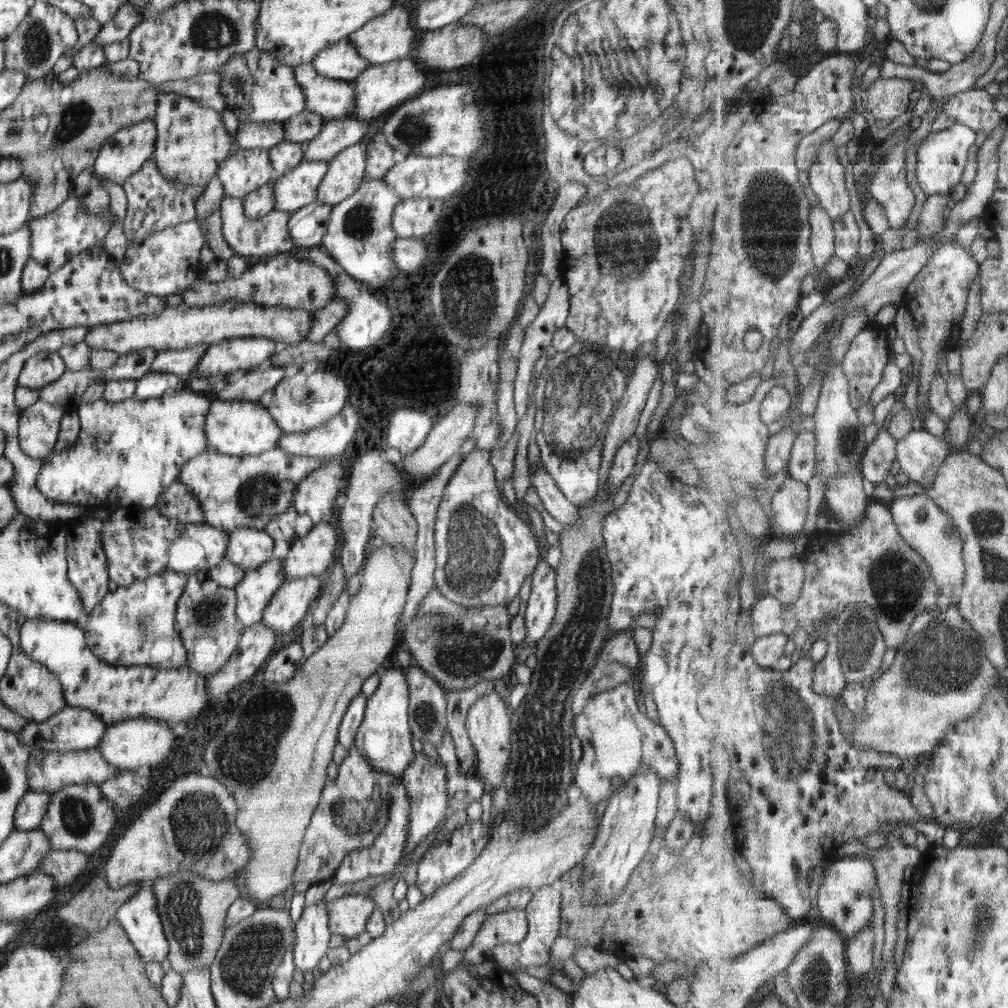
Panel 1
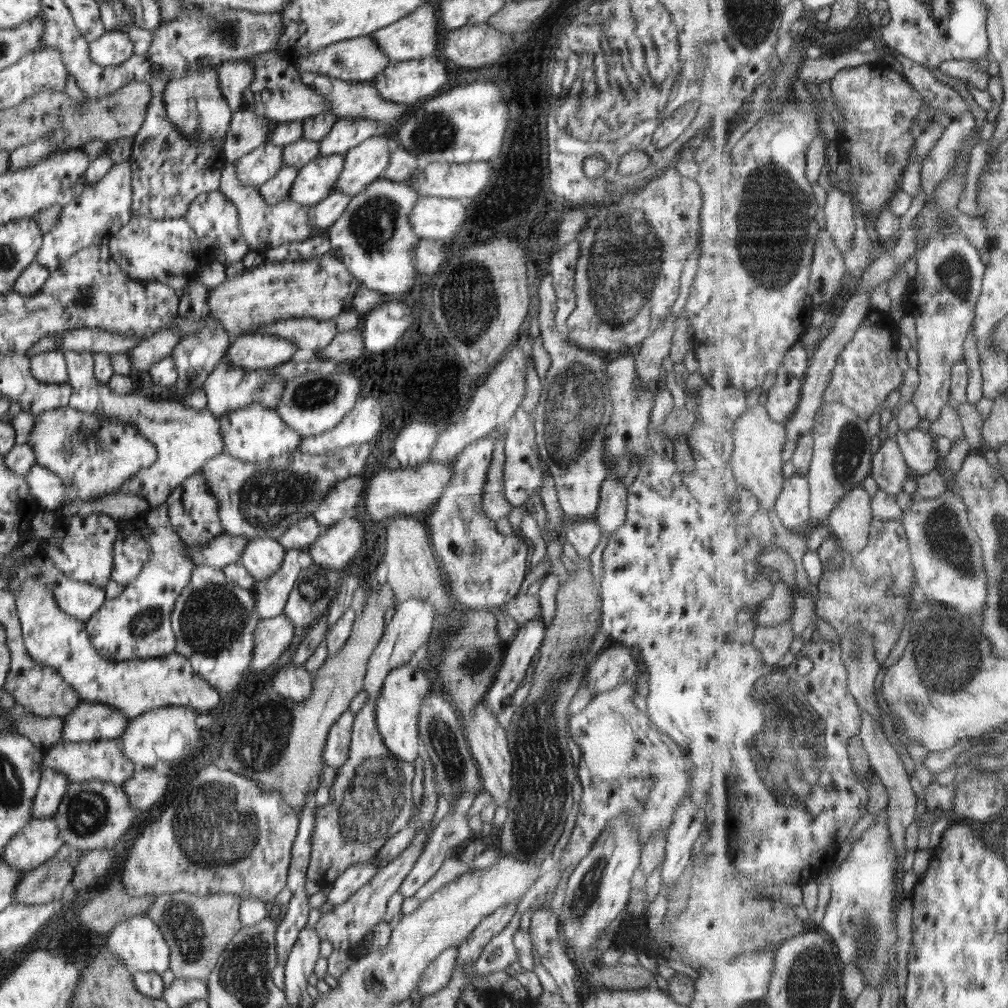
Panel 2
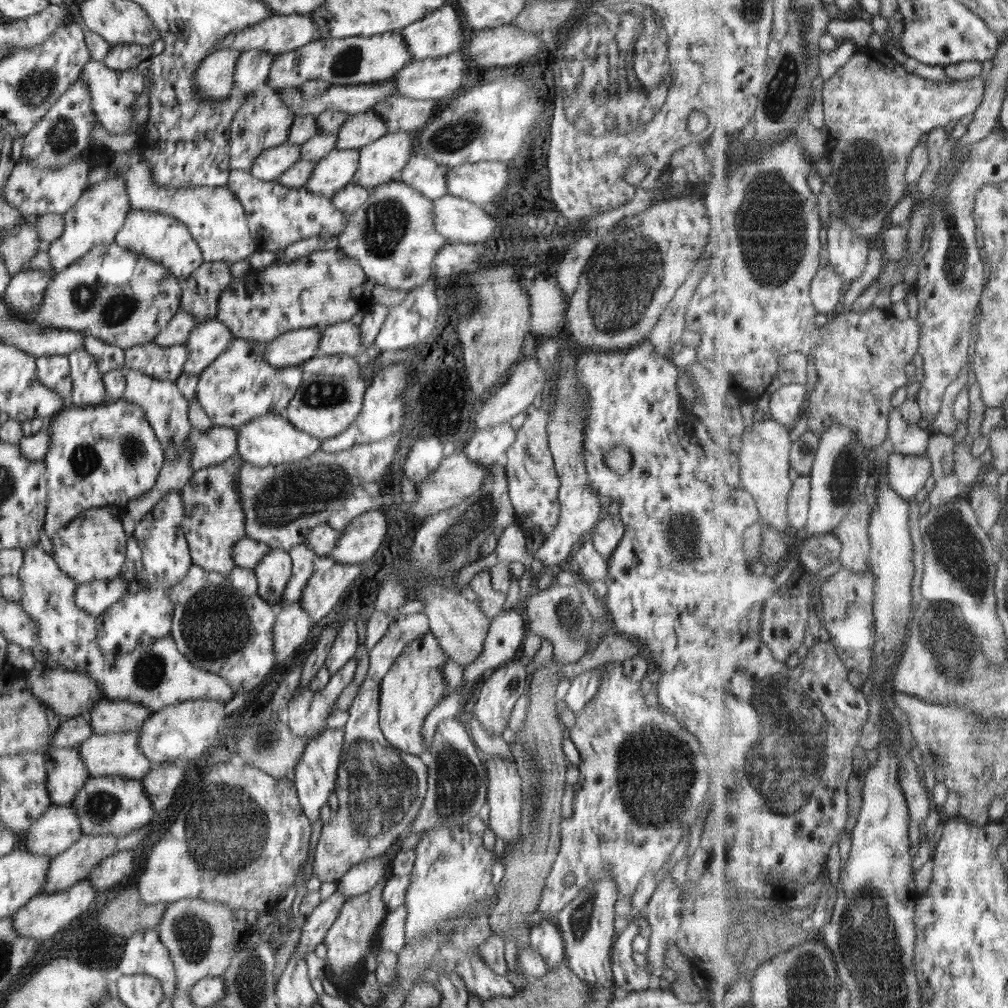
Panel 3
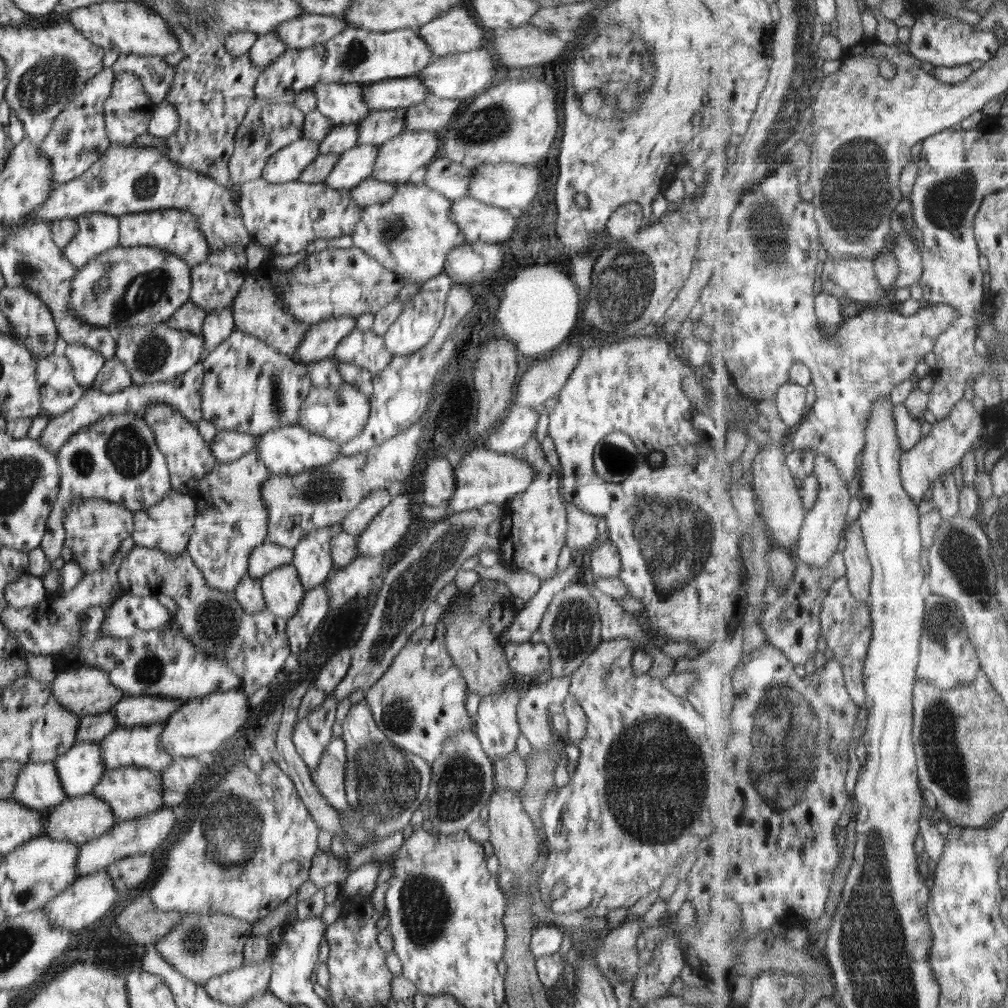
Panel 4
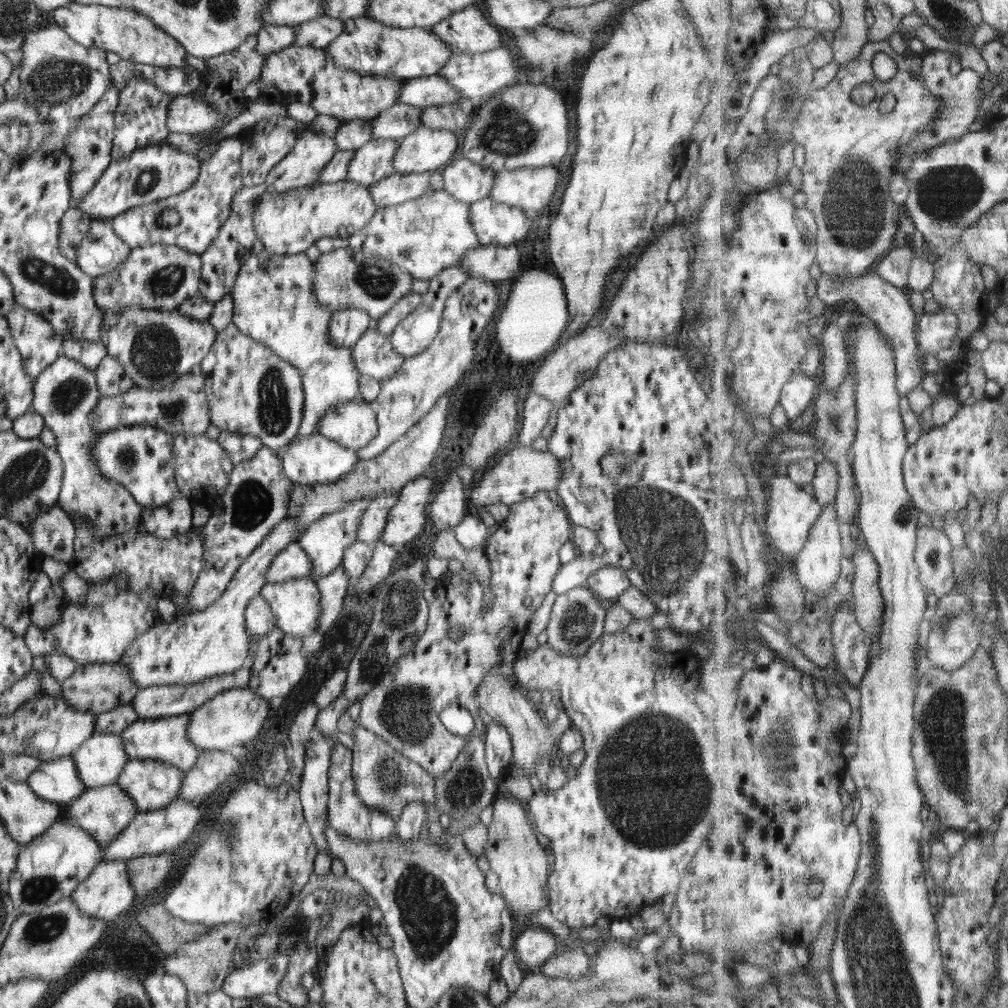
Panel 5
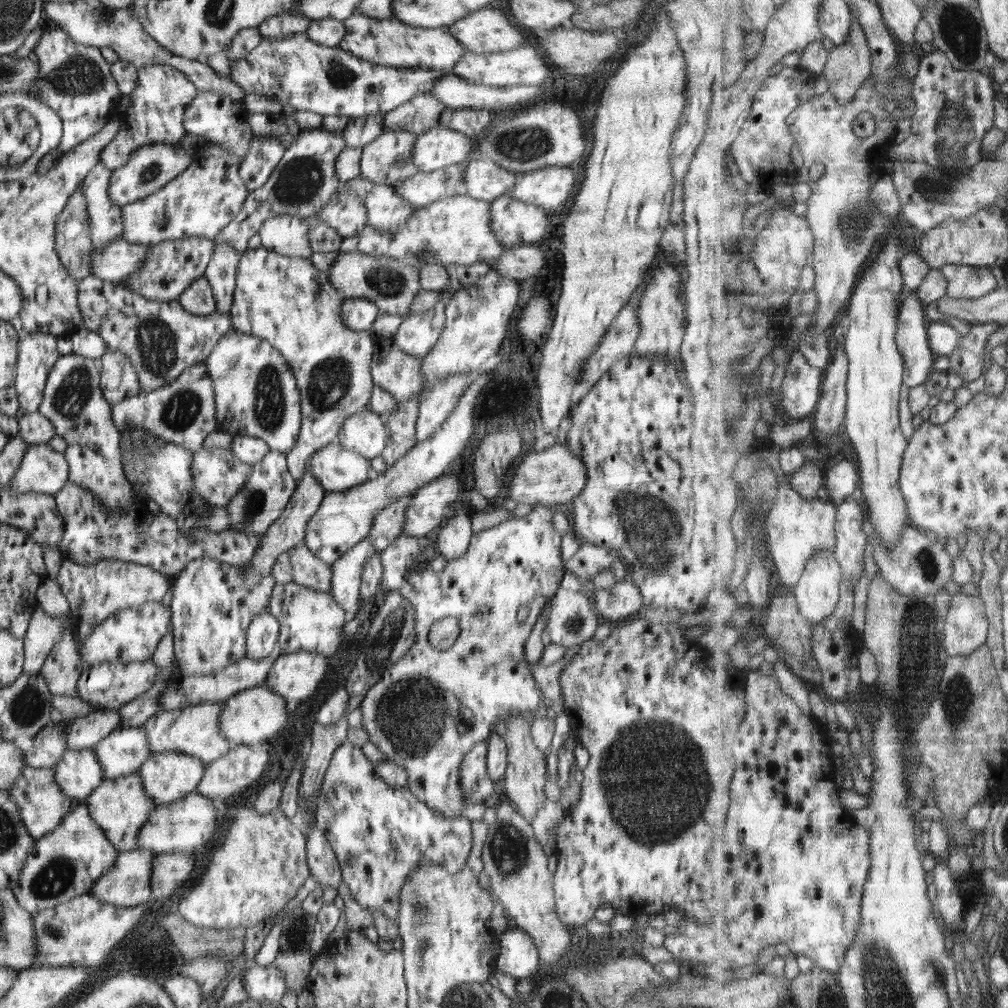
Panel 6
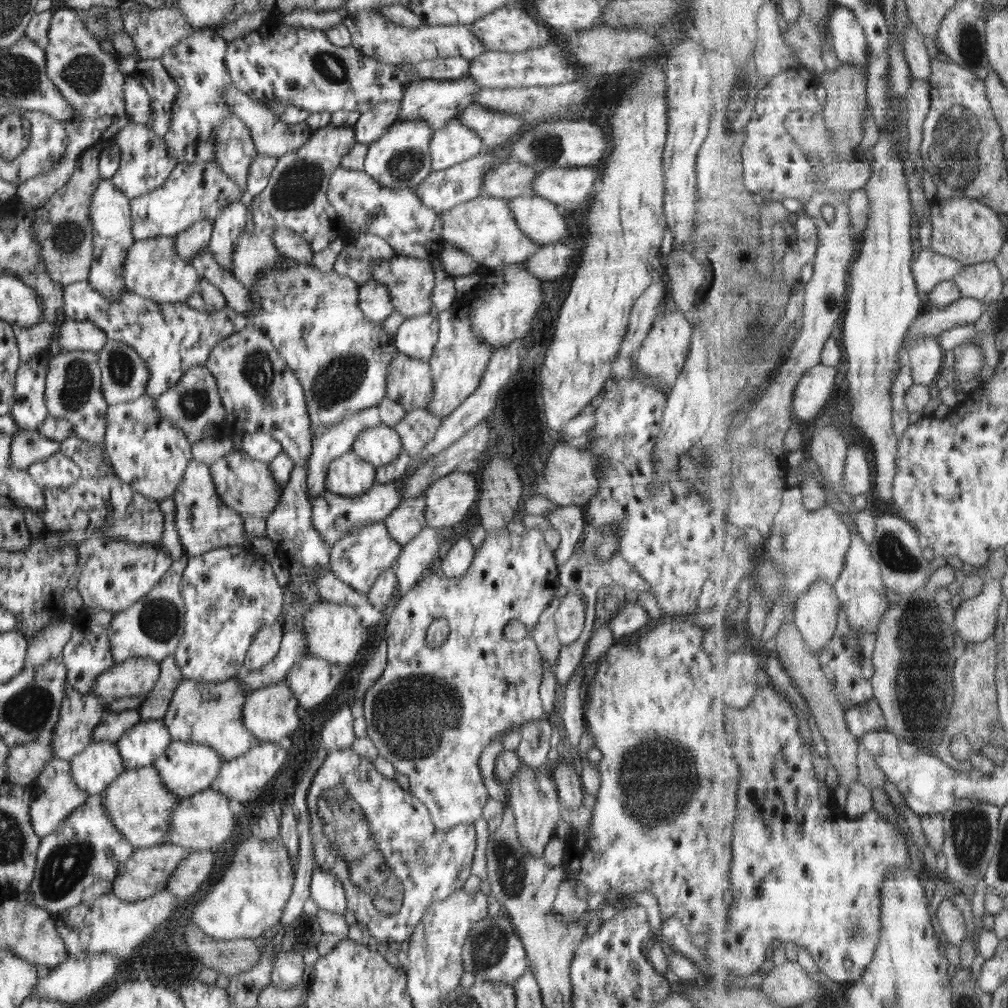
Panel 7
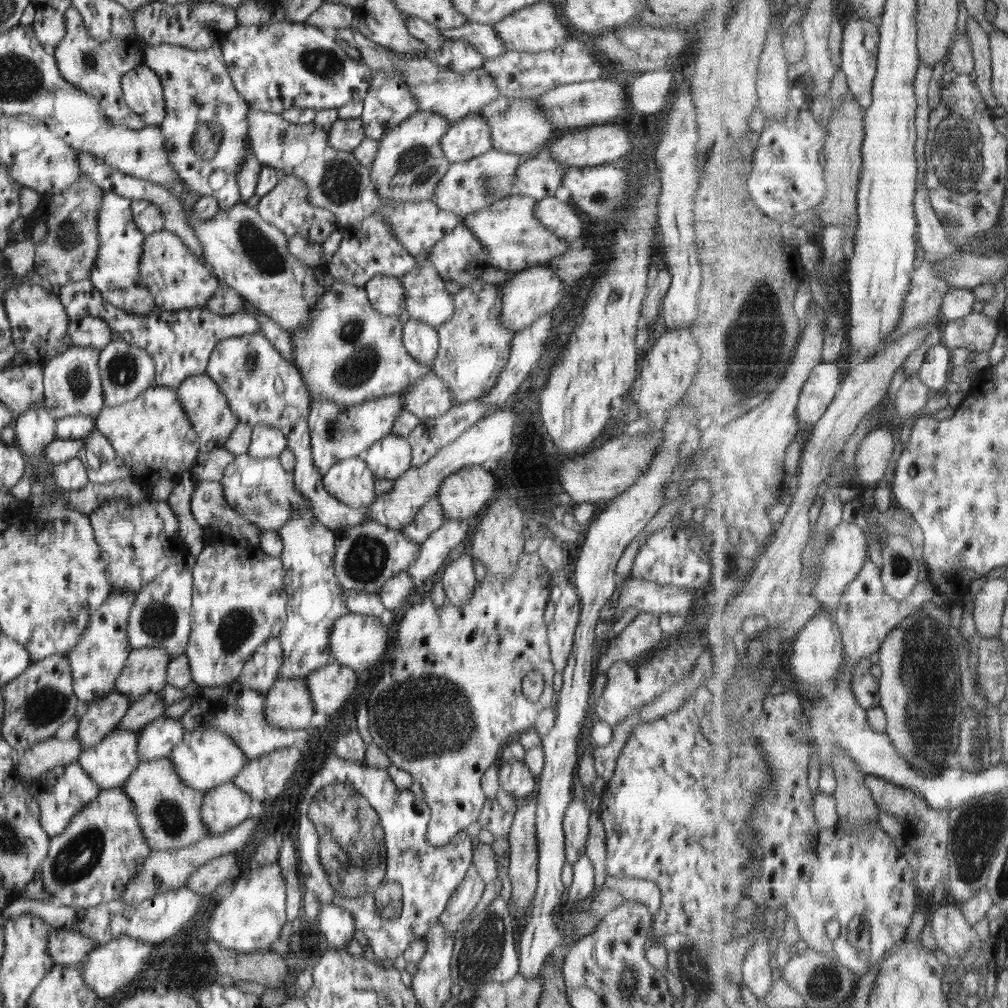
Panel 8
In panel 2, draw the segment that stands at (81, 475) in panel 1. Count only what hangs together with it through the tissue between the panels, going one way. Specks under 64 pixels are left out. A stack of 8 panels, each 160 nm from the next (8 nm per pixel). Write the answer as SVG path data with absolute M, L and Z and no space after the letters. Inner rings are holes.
M64 351L68 371L68 384L72 387L69 396L69 407L88 413L102 414L104 417L119 419L130 423L137 431L149 440L157 450L157 459L152 466L140 469L132 478L122 483L116 494L132 493L141 496L150 508L167 502L170 493L192 476L204 465L225 450L221 437L219 420L207 409L188 408L183 400L152 400L150 397L129 395L122 397L113 394L108 385L100 384L93 374L93 353ZM37 463L27 472L26 478L39 509L54 511L64 504L68 488L61 476Z

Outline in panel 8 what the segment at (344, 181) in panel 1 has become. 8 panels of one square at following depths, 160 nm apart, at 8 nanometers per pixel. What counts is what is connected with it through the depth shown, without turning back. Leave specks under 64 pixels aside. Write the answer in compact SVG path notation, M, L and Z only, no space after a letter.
M477 113L452 123L441 138L445 157L451 163L462 162L493 148L490 125Z

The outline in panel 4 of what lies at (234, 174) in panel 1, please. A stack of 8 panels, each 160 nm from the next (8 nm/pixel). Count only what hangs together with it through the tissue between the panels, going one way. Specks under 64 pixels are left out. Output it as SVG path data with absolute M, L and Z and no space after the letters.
M300 138L267 158L262 178L270 183L298 181L301 172L319 155L321 141Z

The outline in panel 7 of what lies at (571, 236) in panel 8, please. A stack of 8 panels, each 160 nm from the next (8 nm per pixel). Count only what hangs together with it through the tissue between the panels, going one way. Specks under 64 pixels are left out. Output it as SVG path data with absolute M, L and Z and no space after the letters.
M538 195L509 199L514 218L528 240L536 244L561 243L568 233L568 224L561 208Z

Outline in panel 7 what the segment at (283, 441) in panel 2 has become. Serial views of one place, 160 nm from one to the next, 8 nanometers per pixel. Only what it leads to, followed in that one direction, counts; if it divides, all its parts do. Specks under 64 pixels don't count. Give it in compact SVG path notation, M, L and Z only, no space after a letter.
M350 450L330 463L325 490L340 496L360 496L375 483L375 470L373 464Z

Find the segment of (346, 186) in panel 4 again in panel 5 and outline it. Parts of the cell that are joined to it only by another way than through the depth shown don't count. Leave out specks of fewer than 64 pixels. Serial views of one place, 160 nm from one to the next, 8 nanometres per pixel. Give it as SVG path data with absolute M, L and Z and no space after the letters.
M370 139L355 150L345 179L369 187L383 178L388 178L395 173L393 158L398 147L397 140Z

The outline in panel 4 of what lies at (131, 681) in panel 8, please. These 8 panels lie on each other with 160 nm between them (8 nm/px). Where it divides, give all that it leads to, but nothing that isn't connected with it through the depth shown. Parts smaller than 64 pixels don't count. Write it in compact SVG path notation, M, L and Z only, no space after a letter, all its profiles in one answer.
M86 666L66 668L50 684L61 706L79 717L109 712L124 696L110 682L108 673Z

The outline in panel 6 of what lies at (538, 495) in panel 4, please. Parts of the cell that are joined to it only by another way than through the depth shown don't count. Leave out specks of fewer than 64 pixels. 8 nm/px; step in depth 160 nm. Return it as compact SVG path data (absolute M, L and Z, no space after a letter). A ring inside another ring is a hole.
M541 502L537 503L534 505L532 512L522 518L501 522L489 529L474 533L471 536L468 550L461 554L460 558L448 560L446 567L442 571L435 572L432 569L427 569L423 572L414 572L412 576L408 574L398 588L402 598L405 598L415 609L416 640L411 649L408 649L390 666L383 674L383 677L365 694L365 700L362 700L359 706L363 716L362 725L369 736L368 740L376 745L378 751L386 755L386 760L394 762L398 766L403 766L408 771L407 789L422 802L425 802L433 811L438 810L443 816L448 816L450 819L461 818L460 814L468 805L467 799L464 798L464 792L460 790L460 771L462 760L468 755L472 747L485 741L488 742L490 734L495 731L497 722L506 722L514 715L537 716L543 712L543 696L530 671L524 646L526 646L526 640L528 640L536 620L538 620L541 612L547 606L546 604L550 602L559 589L560 582L566 571L565 562L562 561L562 553L560 553L562 535L555 532L552 517L553 513L550 505L542 504ZM520 606L528 606L528 616L524 620L518 620ZM445 616L455 616L458 619L460 634L450 648L439 650L428 643L428 631L432 624Z

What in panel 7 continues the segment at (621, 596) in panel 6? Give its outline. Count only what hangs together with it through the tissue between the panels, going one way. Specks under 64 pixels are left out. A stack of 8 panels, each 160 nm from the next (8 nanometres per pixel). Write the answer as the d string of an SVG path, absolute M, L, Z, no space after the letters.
M639 602L635 604L627 603L622 607L616 617L608 621L608 626L613 634L613 642L623 642L640 634L652 624L646 609Z

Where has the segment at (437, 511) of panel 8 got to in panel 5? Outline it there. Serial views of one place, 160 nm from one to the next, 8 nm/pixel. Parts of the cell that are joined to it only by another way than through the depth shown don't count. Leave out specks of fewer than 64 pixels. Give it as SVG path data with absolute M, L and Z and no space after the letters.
M397 493L380 494L374 497L358 525L358 533L356 533L358 541L375 546L381 540L389 510L396 504L396 501Z

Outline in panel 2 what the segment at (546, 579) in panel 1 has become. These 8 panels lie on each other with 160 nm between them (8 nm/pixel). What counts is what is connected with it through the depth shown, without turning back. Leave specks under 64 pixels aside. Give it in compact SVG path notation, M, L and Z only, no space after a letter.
M539 612L535 618L531 618L531 620L523 624L522 627L519 627L515 637L505 645L503 661L489 689L486 694L484 694L484 698L482 698L482 701L484 701L488 709L492 711L492 715L498 716L498 714L509 705L509 702L512 701L516 689L521 685L521 682L524 680L531 666L530 662L532 662L534 654L536 654L541 647L545 632L546 630L544 629L544 623L542 623L541 612Z

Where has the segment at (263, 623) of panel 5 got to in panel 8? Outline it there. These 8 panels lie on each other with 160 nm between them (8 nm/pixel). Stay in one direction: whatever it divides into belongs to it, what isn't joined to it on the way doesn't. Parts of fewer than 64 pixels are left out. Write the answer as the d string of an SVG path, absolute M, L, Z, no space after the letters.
M270 637L252 653L237 681L246 688L266 695L279 678L283 650L279 637Z

